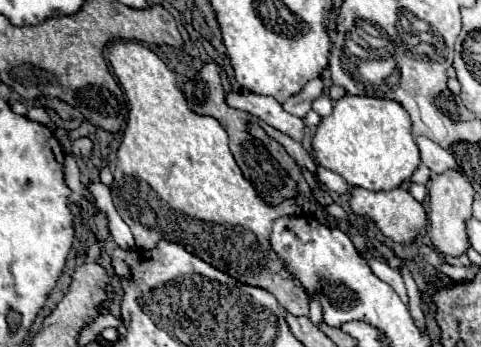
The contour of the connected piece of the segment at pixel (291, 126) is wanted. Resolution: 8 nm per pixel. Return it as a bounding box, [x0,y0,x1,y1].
[226,92,304,142]

